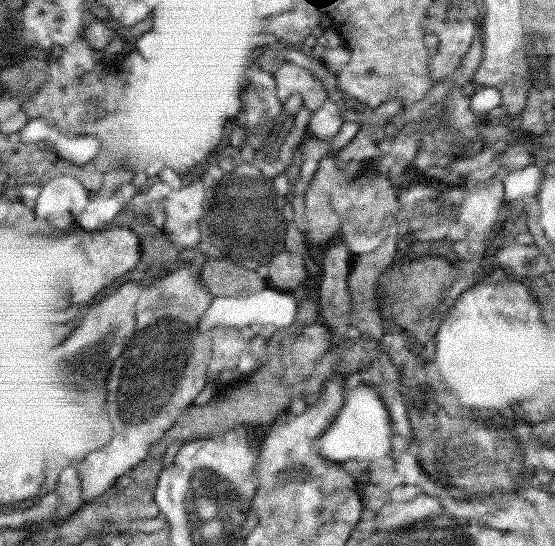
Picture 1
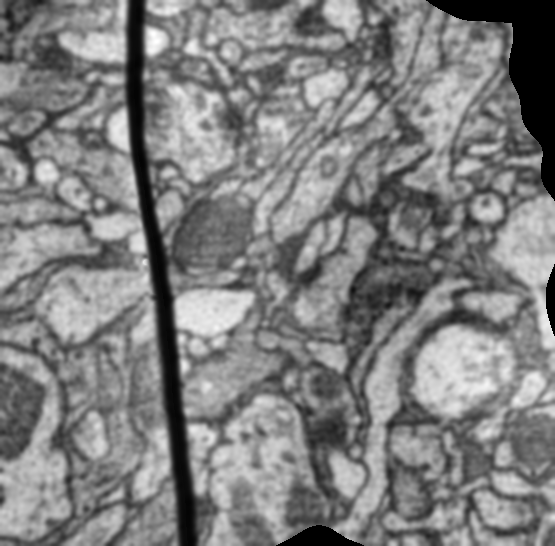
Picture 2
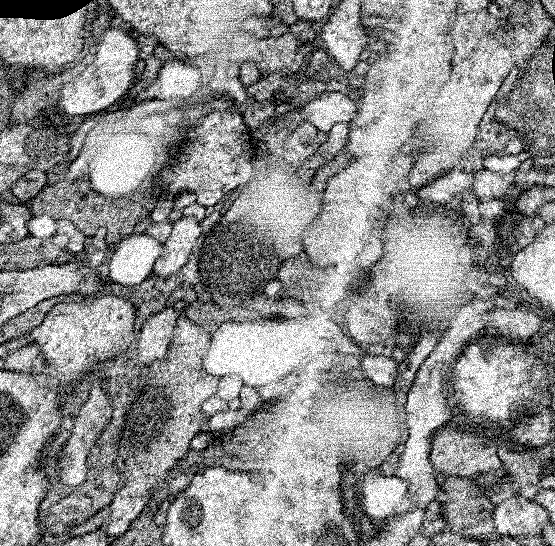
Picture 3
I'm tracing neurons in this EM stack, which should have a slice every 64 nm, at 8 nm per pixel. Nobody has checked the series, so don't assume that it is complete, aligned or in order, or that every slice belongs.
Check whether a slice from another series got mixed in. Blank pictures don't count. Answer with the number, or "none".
none

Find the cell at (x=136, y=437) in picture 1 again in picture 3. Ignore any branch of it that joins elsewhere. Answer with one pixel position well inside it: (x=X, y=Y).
(x=157, y=430)

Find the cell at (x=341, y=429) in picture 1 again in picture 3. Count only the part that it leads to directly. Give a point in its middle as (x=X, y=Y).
(x=388, y=498)

